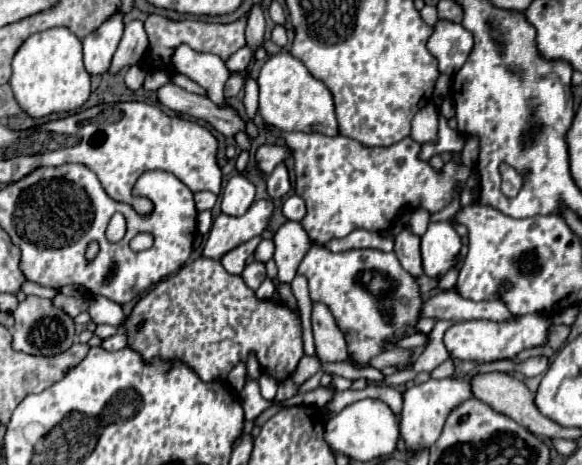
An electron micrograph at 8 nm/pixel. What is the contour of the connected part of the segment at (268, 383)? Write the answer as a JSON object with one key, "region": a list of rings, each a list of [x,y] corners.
{"region":[[[261,374],[259,386],[261,386],[261,396],[263,396],[265,400],[273,400],[279,382],[277,382],[273,376],[269,376],[269,374]]]}

